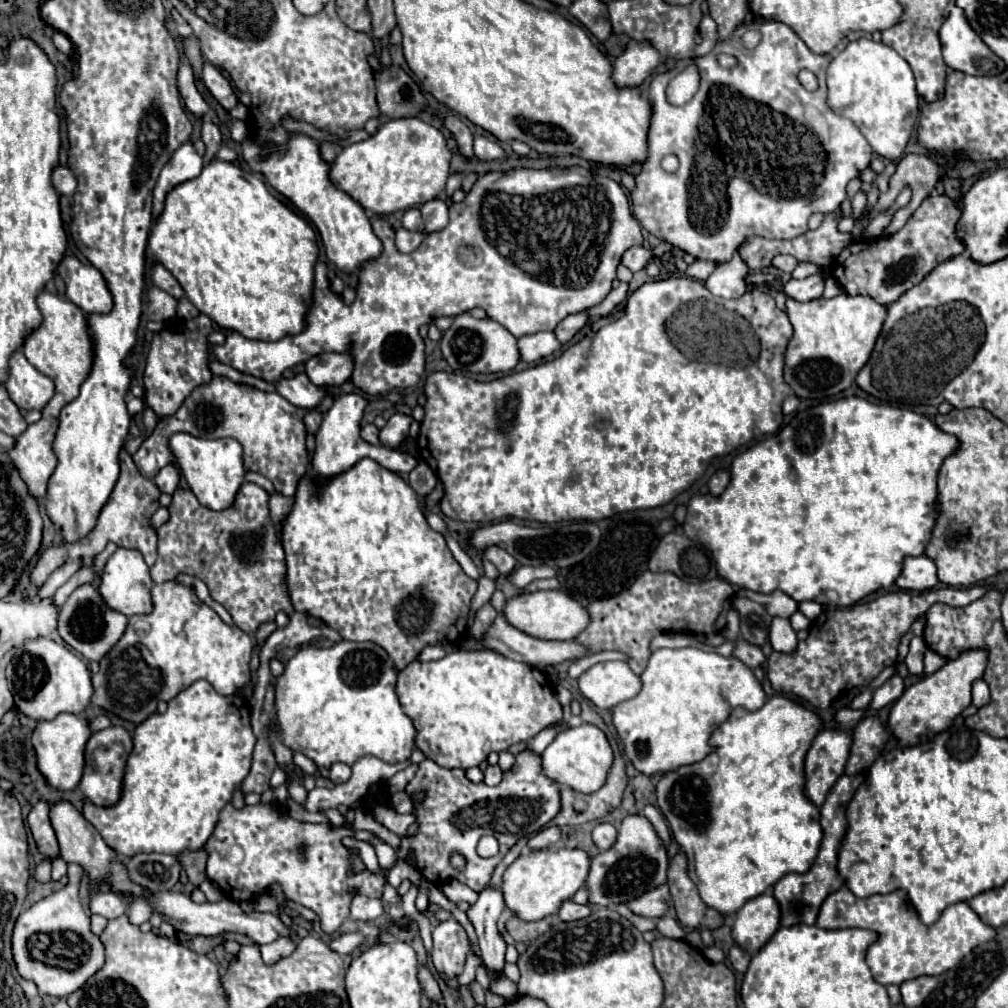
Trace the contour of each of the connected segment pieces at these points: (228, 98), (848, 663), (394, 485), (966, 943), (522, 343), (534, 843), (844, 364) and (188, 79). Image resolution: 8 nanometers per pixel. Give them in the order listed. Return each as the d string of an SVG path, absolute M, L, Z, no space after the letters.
M204 61L204 67L202 67L202 81L206 85L206 89L214 95L214 99L228 111L232 109L238 99L236 99L236 93L230 85L230 81L220 73L220 69L216 69L212 63Z
M938 587L932 591L896 591L886 593L870 603L854 605L848 609L824 609L824 613L812 621L808 639L800 641L796 651L780 653L772 651L768 657L768 679L780 693L790 693L812 707L826 709L842 693L854 687L866 687L880 675L884 667L890 667L898 659L898 647L902 637L910 631L910 625L920 613L926 613L934 603L946 603L950 607L964 607L980 599L990 587Z
M362 459L358 461L350 471L336 475L334 479L330 479L330 483L326 485L318 485L312 477L304 477L298 485L296 497L294 497L294 507L290 511L290 515L284 521L284 535L282 535L282 545L286 551L286 565L288 565L288 589L290 589L290 599L296 611L312 615L316 619L322 619L326 625L330 625L332 629L336 629L342 639L348 641L372 641L380 647L384 647L388 651L388 655L394 659L396 669L402 671L406 665L410 665L412 661L416 661L418 653L428 647L428 645L442 645L442 647L452 647L456 643L456 639L466 633L466 621L470 615L470 601L476 593L478 583L474 579L470 579L462 567L458 565L458 561L452 557L452 553L446 547L446 541L440 533L436 533L434 529L430 529L424 513L422 513L422 505L420 499L416 495L416 491L402 481L402 477L398 477L396 473L384 469L382 465L378 465L372 459Z
M846 885L824 899L816 925L822 929L874 929L878 933L878 941L870 945L866 963L874 979L882 985L900 985L920 975L942 975L944 971L956 967L976 945L982 945L984 941L992 941L992 937L996 937L996 929L984 925L984 921L980 921L980 917L968 903L950 905L940 915L938 923L924 925L916 909L912 909L904 891L860 899Z
M544 331L544 333L534 333L534 335L524 335L518 339L518 351L520 351L520 359L526 363L532 361L540 361L548 355L552 355L554 351L560 349L560 341L556 339L554 333Z
M546 827L542 829L540 833L536 833L530 841L528 841L528 847L530 849L546 849L546 847L552 847L560 841L560 829L558 827Z
M846 293L834 299L820 297L808 303L788 299L786 307L794 335L786 349L784 379L794 395L800 399L828 399L848 389L870 359L886 317L886 307L872 297L852 297Z
M188 63L180 65L178 69L178 91L184 99L184 105L186 109L196 115L196 117L202 117L204 113L210 111L208 103L202 99L202 95L198 93L196 85L194 85L194 75L192 75L192 67Z

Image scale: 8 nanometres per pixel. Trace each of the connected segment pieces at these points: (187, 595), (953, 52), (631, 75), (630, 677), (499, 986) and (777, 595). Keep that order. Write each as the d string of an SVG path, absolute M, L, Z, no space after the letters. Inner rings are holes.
M166 581L152 587L154 611L150 615L130 617L128 629L114 649L100 661L100 671L92 675L94 695L92 703L104 707L106 711L128 719L132 723L142 723L146 717L156 713L158 701L170 701L182 689L190 687L198 679L206 679L220 695L232 695L236 689L250 683L250 659L252 659L252 637L238 629L236 625L224 623L218 613L196 597L190 585L178 581Z
M950 3L950 13L940 27L940 41L944 63L968 75L998 75L1006 69L1004 61L996 57L988 45L968 25L964 11Z
M630 41L626 51L614 61L614 79L620 87L634 87L640 85L660 63L660 53L648 41Z
M624 661L596 663L580 675L578 685L582 695L600 709L612 709L642 689L640 677Z
M500 979L500 981L492 981L492 991L502 997L510 997L512 993L518 993L518 985L510 979Z
M744 591L744 595L754 599L760 605L764 605L772 617L790 617L798 609L798 603L782 591L772 591L768 595L754 593L754 591Z

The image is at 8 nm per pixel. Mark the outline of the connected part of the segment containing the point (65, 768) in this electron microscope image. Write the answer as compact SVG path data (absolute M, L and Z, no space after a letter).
M60 713L50 721L38 721L32 733L32 745L38 755L38 769L52 787L60 791L78 787L84 771L84 745L90 735L92 735L92 729L86 715Z

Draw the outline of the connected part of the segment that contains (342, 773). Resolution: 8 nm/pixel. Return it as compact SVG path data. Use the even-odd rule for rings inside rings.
M334 763L330 769L330 781L334 783L334 785L340 785L340 783L346 783L348 779L350 779L350 775L352 775L352 771L350 771L350 767L346 765L346 763Z

